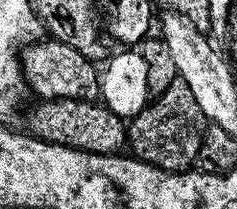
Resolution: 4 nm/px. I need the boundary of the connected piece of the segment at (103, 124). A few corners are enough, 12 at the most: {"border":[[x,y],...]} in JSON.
{"border":[[42,100],[29,135],[115,155],[128,124],[101,103]]}

